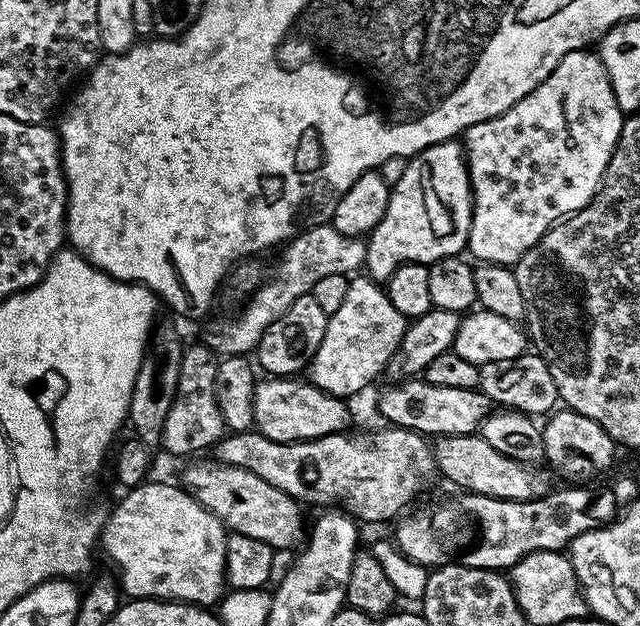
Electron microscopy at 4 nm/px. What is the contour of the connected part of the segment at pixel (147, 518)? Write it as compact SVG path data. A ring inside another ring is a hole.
M147 480L123 494L122 503L110 518L108 514L100 535L101 549L103 546L114 561L121 589L130 593L131 599L156 598L213 607L226 586L228 531L222 521L175 483Z

